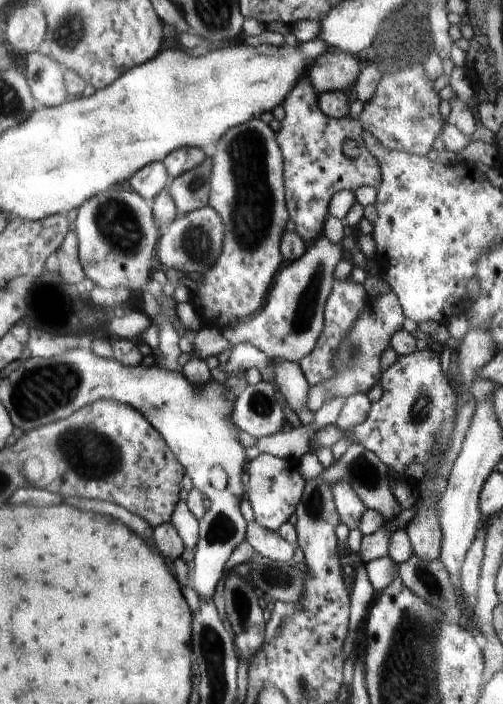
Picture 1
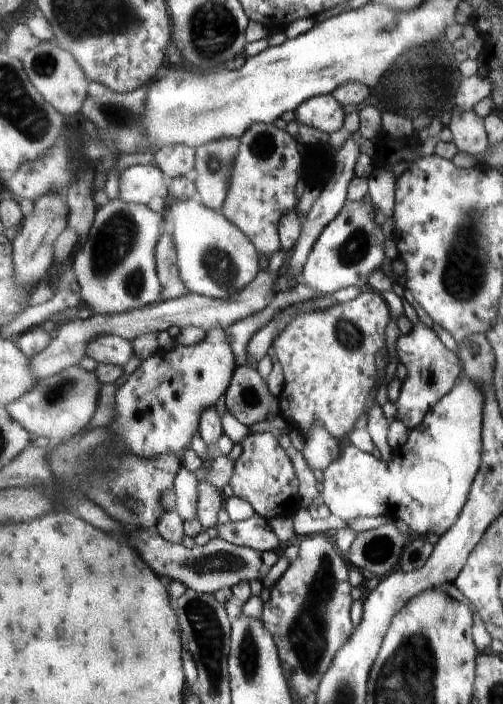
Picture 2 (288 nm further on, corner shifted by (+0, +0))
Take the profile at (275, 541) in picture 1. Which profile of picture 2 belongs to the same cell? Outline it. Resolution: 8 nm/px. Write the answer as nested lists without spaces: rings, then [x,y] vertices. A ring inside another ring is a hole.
[[[253,516],[245,522],[219,524],[217,530],[221,532],[221,538],[225,542],[241,546],[241,548],[251,548],[261,554],[275,552],[279,548],[279,538],[273,532],[271,522],[261,516]]]

